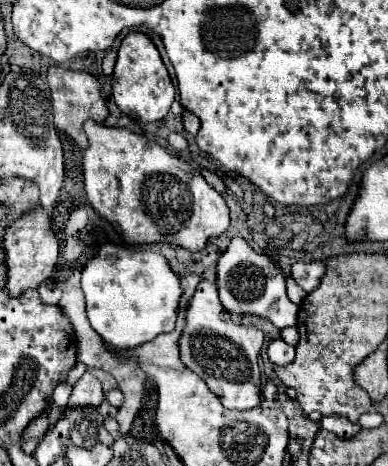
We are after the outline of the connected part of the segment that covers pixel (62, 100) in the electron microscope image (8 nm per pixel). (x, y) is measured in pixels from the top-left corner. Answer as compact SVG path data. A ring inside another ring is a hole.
M49 67L49 89L51 89L51 103L53 103L53 121L57 129L67 133L79 147L87 147L87 135L83 131L85 119L105 121L107 107L101 97L99 81L87 71L71 71L63 67Z

